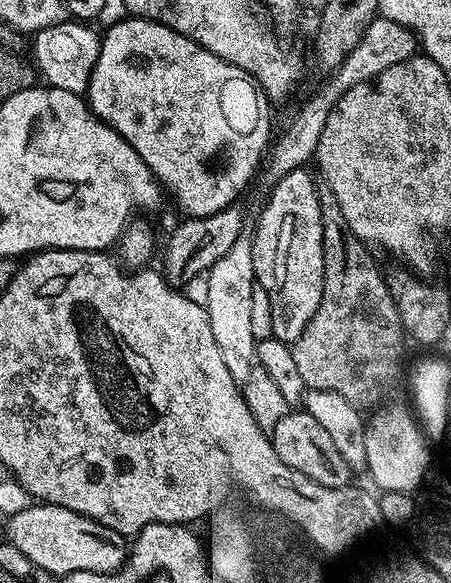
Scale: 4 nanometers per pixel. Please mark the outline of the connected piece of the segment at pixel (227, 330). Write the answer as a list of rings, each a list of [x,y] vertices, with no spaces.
[[[244,233],[239,236],[229,251],[206,274],[209,281],[206,310],[213,339],[216,340],[225,367],[236,383],[242,383],[247,379],[256,364],[257,342],[250,326],[250,300],[252,291],[257,287],[252,243],[250,234]]]

